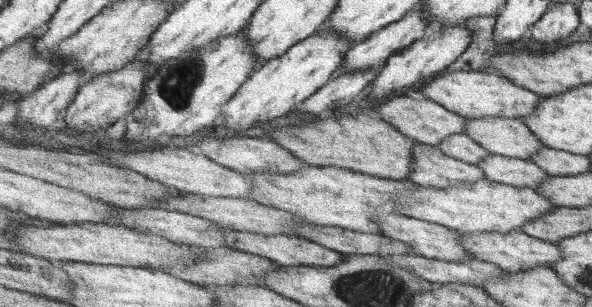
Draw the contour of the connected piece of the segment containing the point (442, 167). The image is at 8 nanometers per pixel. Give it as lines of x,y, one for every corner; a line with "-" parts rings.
424,143
413,149
413,169
408,180
423,187
443,189
486,180
485,171
479,166
446,156
437,145

